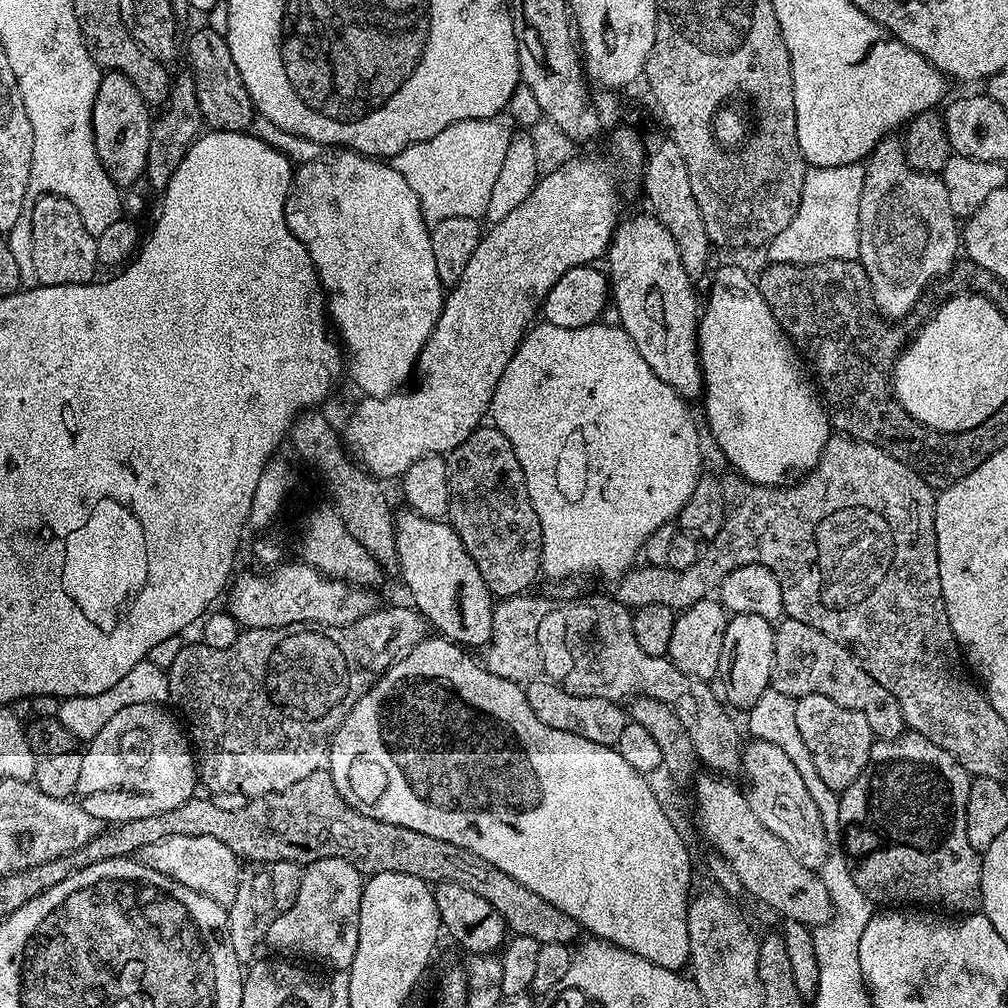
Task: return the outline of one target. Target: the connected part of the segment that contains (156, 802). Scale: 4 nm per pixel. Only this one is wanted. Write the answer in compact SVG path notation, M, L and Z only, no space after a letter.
M154 704L126 706L126 710L118 710L118 714L114 714L114 718L110 718L110 722L102 726L102 730L98 730L98 734L90 742L91 747L109 748L112 753L105 758L101 768L96 768L93 772L91 769L90 780L92 776L93 782L100 784L100 788L94 789L88 797L83 797L82 803L86 814L94 814L94 818L105 822L150 818L150 814L174 810L174 806L182 806L182 802L197 795L198 773L194 749L177 717L175 715L172 717L166 709L167 707Z

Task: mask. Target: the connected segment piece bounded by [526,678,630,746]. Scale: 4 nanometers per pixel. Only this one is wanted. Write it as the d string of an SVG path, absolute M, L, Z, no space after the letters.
M547 678L529 680L526 684L530 710L538 714L538 719L546 722L546 726L554 726L554 730L566 730L566 734L578 734L578 738L590 738L590 742L615 746L618 738L622 738L622 730L630 723L630 717L615 700L580 696L576 692L568 692L559 684L552 684Z

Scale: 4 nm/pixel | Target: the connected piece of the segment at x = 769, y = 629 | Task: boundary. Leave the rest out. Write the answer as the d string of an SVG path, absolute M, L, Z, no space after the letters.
M758 614L733 615L729 619L726 634L722 634L722 654L718 658L718 684L724 687L723 699L733 709L752 708L754 702L758 702L758 698L762 698L762 694L770 687L775 637L773 621L758 618Z

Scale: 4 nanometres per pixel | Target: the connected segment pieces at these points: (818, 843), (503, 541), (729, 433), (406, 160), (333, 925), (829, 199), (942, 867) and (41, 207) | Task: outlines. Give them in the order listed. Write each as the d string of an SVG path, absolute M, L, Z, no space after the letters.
M755 738L743 745L740 762L742 776L748 779L746 795L754 814L758 814L758 822L762 822L770 834L778 834L778 838L786 842L786 850L790 850L802 866L819 869L820 863L830 855L830 838L824 832L822 814L818 814L818 806L814 798L810 798L810 790L806 790L806 782L802 782L802 774L798 774L794 762L790 762L780 746Z
M481 426L462 442L462 446L447 453L448 461L448 514L447 523L462 538L462 546L474 558L478 574L492 591L493 597L507 598L527 593L541 575L540 559L542 558L542 526L538 514L534 514L534 502L526 490L526 478L522 466L514 454L514 446L495 426Z
M728 264L717 270L708 301L705 304L703 301L698 316L696 343L704 375L704 416L717 446L736 467L733 469L751 484L769 486L783 485L791 472L811 472L828 441L830 417L813 381L808 381L800 369L797 349L785 337L774 314L770 314L770 306L766 306L766 298L762 298L759 283L753 277L751 280L738 265Z
M507 114L454 122L454 126L446 126L446 130L434 134L434 138L426 138L426 142L406 146L397 156L391 157L390 163L393 168L398 170L398 174L402 174L402 178L406 178L410 190L414 190L414 194L418 194L424 221L430 226L442 222L446 218L480 220L489 205L490 194L493 193L494 182L501 173L502 162L505 161L506 150L510 147L513 133L512 118Z
M322 858L318 862L307 865L304 870L304 877L302 878L302 891L298 893L298 902L294 902L294 906L290 906L290 910L283 914L276 914L271 917L270 923L266 928L266 940L277 948L277 953L288 954L284 952L293 952L294 955L313 956L316 960L321 960L324 964L329 964L330 967L336 968L332 970L347 970L351 968L354 962L354 954L358 950L358 922L360 921L360 907L362 906L362 894L364 893L365 877L357 870L350 862L346 862L342 858Z
M864 164L809 167L802 186L798 214L766 246L767 259L774 264L813 264L827 260L854 260L860 255L858 202L862 198Z
M908 730L904 735L893 740L876 740L873 743L870 758L866 762L862 774L858 774L858 778L854 778L854 782L850 782L850 786L839 793L840 805L838 806L842 841L844 840L843 855L847 856L850 861L848 869L854 878L854 886L858 886L858 890L862 890L862 894L866 894L866 898L870 898L873 905L928 906L924 904L940 904L941 910L948 912L944 914L976 914L981 911L982 870L980 861L982 856L981 853L974 850L974 846L970 846L970 838L966 838L966 797L970 795L972 781L973 777L968 775L968 771L953 756L946 754L946 750L942 750L942 746L934 746L934 742L930 742L930 738L922 738L922 734L917 732Z
M37 195L30 204L32 225L32 271L40 284L87 284L98 271L96 237L82 226L82 218L74 202L66 202L61 196Z

